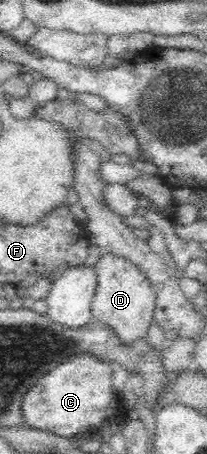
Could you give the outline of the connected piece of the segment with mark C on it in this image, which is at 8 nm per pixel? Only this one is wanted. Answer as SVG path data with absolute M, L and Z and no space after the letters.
M89 352L76 353L62 361L55 369L45 373L41 381L32 385L22 399L22 416L25 425L33 429L48 431L61 437L71 438L78 435L79 431L96 433L103 421L113 418L115 415L125 415L125 410L113 395L111 384L112 368L110 362L104 362L96 354Z

